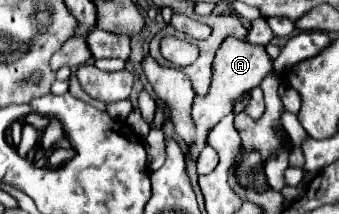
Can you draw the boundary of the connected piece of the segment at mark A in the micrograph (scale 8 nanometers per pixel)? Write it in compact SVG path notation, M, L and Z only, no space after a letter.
M227 36L227 40L219 46L219 52L213 60L213 78L211 78L211 88L207 96L195 96L191 118L195 122L195 144L189 144L189 160L197 160L199 152L207 146L207 136L223 116L233 114L235 100L239 100L241 94L253 90L265 74L271 72L271 58L267 56L263 46L253 46L245 40L235 40L235 36Z

